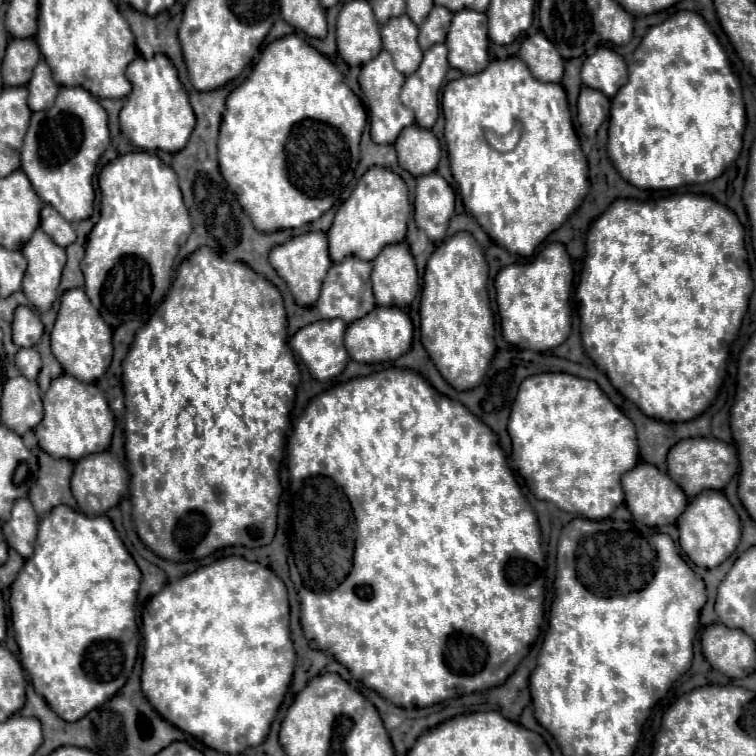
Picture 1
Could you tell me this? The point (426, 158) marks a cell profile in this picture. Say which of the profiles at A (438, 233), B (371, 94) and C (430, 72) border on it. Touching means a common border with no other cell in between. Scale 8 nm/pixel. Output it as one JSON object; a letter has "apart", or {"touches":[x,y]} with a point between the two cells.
{"A":{"touches":[426,173]},"B":{"touches":[402,130]},"C":{"touches":[422,126]}}

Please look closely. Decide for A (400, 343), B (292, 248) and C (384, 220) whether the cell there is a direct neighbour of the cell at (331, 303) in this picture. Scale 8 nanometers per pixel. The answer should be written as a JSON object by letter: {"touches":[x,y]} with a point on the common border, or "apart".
{"A":{"touches":[362,316]},"B":{"touches":[322,282]},"C":{"touches":[355,256]}}

